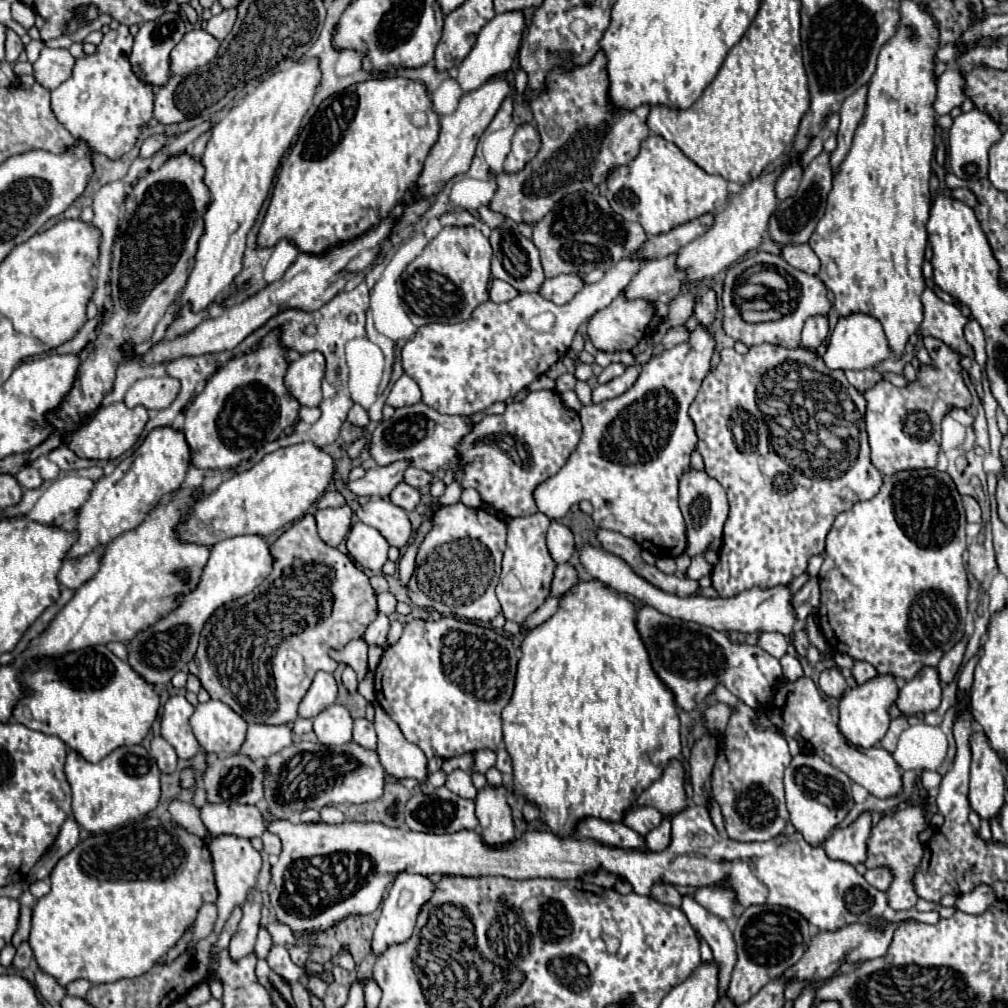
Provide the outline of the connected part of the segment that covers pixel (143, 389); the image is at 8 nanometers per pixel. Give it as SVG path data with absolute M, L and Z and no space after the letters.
M163 376L163 378L143 378L137 380L129 390L125 392L123 402L127 406L143 404L149 410L167 408L179 394L179 382L175 378Z

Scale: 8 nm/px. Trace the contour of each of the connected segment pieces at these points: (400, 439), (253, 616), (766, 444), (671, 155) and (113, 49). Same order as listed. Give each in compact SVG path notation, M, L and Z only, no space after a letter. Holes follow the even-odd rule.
M417 402L413 406L397 408L393 418L381 420L371 434L369 454L377 466L389 466L397 460L407 460L419 470L435 474L445 468L451 460L457 458L457 446L461 438L471 430L471 422L465 416L445 416L437 410L431 410L427 404Z
M311 514L291 524L291 528L271 544L271 556L273 570L253 592L213 612L201 632L199 650L187 666L213 700L225 702L247 724L281 726L295 722L297 706L309 690L313 676L319 670L333 672L337 668L337 662L329 652L339 652L347 642L363 636L369 622L377 616L377 598L369 578L343 552L319 540L315 518ZM267 662L271 666L275 688L267 688Z
M775 344L751 346L747 354L737 354L733 348L721 350L721 362L705 376L699 394L689 406L689 418L695 424L697 450L705 460L705 472L715 478L729 496L723 546L711 572L713 588L719 596L737 596L753 586L771 588L790 584L806 571L813 554L825 550L825 536L835 516L879 492L883 476L869 460L863 414L863 394L847 382L843 370L827 370L817 352Z
M647 136L641 142L641 152L637 154L635 160L631 160L627 164L629 172L623 172L623 168L613 170L605 182L599 184L601 196L605 196L611 204L611 208L621 214L625 220L631 222L639 222L645 230L647 236L657 236L663 234L679 224L691 222L703 214L715 214L719 210L723 210L723 206L727 206L727 180L719 174L707 174L705 170L701 170L695 162L691 162L673 142L667 142L661 136Z
M119 26L117 30L111 30L103 36L97 50L93 54L85 54L81 58L75 58L73 74L67 78L59 88L51 92L51 110L57 116L57 120L75 136L89 142L93 152L105 154L107 158L121 158L127 150L135 146L137 136L141 134L143 126L153 116L153 88L145 80L141 80L129 62L133 46L133 36L127 26Z

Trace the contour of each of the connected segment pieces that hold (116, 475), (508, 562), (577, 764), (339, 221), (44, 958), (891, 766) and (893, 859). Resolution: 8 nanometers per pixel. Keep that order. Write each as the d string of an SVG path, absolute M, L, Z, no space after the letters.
M171 426L153 428L143 444L129 458L125 458L113 474L103 476L99 482L95 482L91 498L79 508L79 524L75 528L79 538L71 546L67 558L85 556L95 546L109 544L121 532L139 526L139 522L147 518L147 510L151 510L151 506L157 506L161 498L181 488L189 464L191 452L187 440L183 438L183 432Z
M537 512L527 518L513 518L507 522L507 550L503 554L503 566L499 584L495 588L501 602L503 616L513 622L523 622L527 614L535 612L549 594L549 586L555 572L555 562L549 556L545 534L551 520Z
M579 580L575 582L567 592L561 594L559 598L559 610L539 624L535 630L531 630L523 642L521 642L521 652L523 656L519 658L517 664L517 678L515 678L515 690L509 700L509 704L503 708L503 736L505 736L505 746L507 752L511 754L513 760L513 774L515 774L515 784L513 792L515 796L523 794L529 802L537 804L539 810L545 816L547 826L557 834L557 836L571 836L577 822L583 820L585 816L595 816L603 818L607 822L621 822L623 814L631 804L635 804L635 798L643 792L643 788L651 786L651 782L661 778L663 768L667 762L673 758L679 758L686 771L689 771L689 763L685 758L681 758L681 748L679 748L679 716L677 716L677 706L671 690L663 686L661 678L651 670L651 660L647 658L647 648L643 646L643 640L639 638L639 630L635 630L635 604L629 602L625 596L619 592L611 590L607 584L599 580Z
M399 76L365 80L329 96L321 102L317 114L283 156L257 244L267 248L275 246L281 238L289 238L301 252L321 254L339 242L361 236L365 230L377 226L419 178L423 164L437 142L437 134L439 114L435 114L429 90L421 80Z
M153 816L131 820L123 828L81 840L71 854L57 862L49 882L51 892L33 906L29 944L39 968L61 986L79 978L91 984L105 984L145 974L153 964L163 960L185 928L195 922L203 902L217 900L207 844L169 818L161 820Z
M801 676L795 682L781 684L775 698L773 698L773 712L779 714L779 722L775 722L779 734L785 740L797 740L803 744L805 752L813 752L821 756L825 762L835 766L837 770L845 772L853 782L861 784L869 790L869 794L877 798L889 798L901 792L901 770L893 756L881 748L873 746L867 750L861 750L857 746L851 746L843 734L839 734L839 710L835 704L831 704L825 696L821 696L815 682L807 676Z
M927 802L919 806L907 806L903 810L895 810L893 814L885 814L873 828L871 836L867 840L867 868L879 868L887 866L893 870L893 882L887 890L887 904L893 910L909 910L915 906L919 896L913 888L913 876L919 868L919 862L923 858L923 844L919 842L919 834L927 828Z

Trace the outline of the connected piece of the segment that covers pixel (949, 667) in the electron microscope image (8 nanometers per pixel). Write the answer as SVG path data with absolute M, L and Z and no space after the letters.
M963 636L963 638L941 658L937 670L939 670L939 678L941 678L943 684L949 684L949 682L955 678L961 662L963 662L963 654L965 654L965 648L967 648L967 640L969 640L969 638Z

